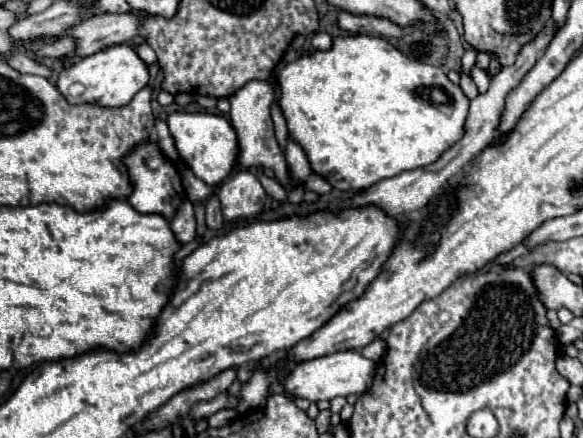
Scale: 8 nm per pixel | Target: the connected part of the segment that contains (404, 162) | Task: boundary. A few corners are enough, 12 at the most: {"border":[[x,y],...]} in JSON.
{"border":[[347,35],[279,69],[291,137],[365,191],[435,163],[469,99]]}

